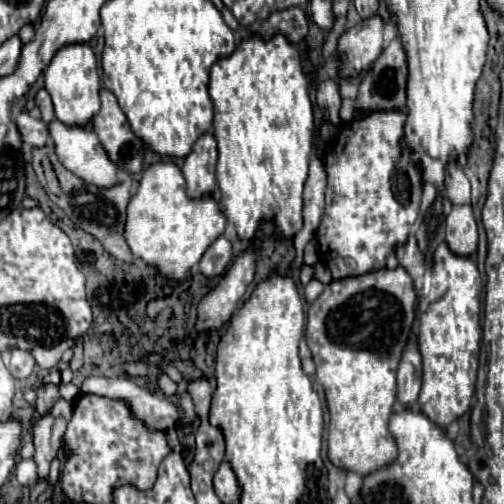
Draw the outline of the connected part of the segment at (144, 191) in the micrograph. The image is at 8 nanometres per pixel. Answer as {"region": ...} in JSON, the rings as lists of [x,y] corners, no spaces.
{"region":[[[160,161],[144,171],[138,193],[130,199],[124,237],[136,257],[154,263],[172,279],[182,279],[224,229],[226,215],[214,195],[202,195],[198,199],[188,197],[186,181],[178,165],[172,161]]]}

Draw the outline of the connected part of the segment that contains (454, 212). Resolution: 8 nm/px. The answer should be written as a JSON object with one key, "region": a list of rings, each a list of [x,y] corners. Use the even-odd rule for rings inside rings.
{"region":[[[454,205],[444,219],[446,243],[456,255],[476,253],[478,231],[470,205]]]}

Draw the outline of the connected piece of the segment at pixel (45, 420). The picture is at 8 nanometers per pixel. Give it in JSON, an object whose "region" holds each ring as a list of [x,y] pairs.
{"region":[[[58,401],[46,417],[40,417],[34,425],[34,461],[38,465],[38,481],[48,477],[50,465],[62,447],[62,435],[72,417],[72,405],[68,401]]]}

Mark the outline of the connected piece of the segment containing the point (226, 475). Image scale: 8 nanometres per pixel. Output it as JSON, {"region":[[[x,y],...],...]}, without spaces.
{"region":[[[226,459],[222,461],[220,469],[214,475],[214,491],[222,503],[234,503],[240,499],[238,479],[236,479],[236,475],[234,475],[234,471]]]}

